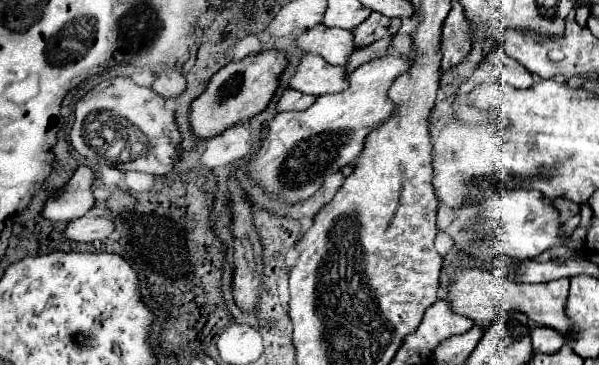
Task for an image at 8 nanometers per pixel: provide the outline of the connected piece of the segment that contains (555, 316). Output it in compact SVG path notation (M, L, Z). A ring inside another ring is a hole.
M456 267L452 269L450 273L450 285L448 285L448 291L446 295L442 297L444 301L448 301L450 309L458 315L464 315L476 323L482 323L482 325L488 325L494 317L500 315L500 311L510 311L510 309L518 309L518 311L524 311L534 323L538 325L544 325L544 327L552 327L560 333L566 333L572 323L568 321L566 313L564 313L564 307L566 307L566 297L568 297L568 283L570 279L568 277L562 277L562 279L556 279L556 281L548 281L548 283L540 283L540 285L516 285L516 283L510 283L508 279L500 279L484 269L478 269L478 267Z

